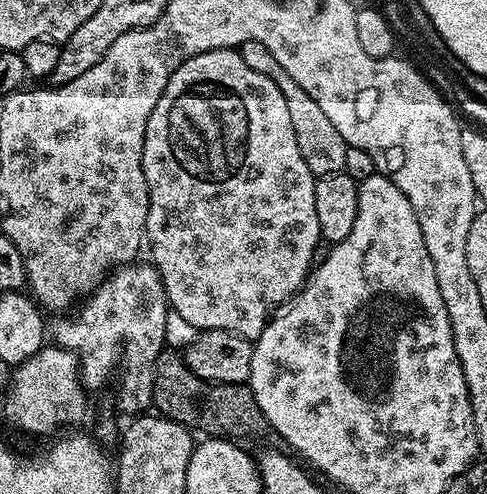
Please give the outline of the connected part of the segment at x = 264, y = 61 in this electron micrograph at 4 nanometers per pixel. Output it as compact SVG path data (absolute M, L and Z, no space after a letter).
M250 40L241 44L238 51L242 62L246 62L250 70L266 74L266 78L270 78L274 86L282 90L282 98L286 98L286 106L290 109L290 123L294 125L294 138L298 142L298 150L302 150L302 158L306 166L310 166L313 176L319 178L326 174L344 171L346 150L349 146L342 138L342 134L334 130L330 118L326 118L325 112L318 107L318 102L314 102L314 98L310 98L310 94L306 94L306 90L302 90L302 86L298 86L298 82L294 82L294 78L290 78L286 70L282 70L282 66L278 66L278 58L274 58L274 54L270 54L270 50L262 46L262 42Z

